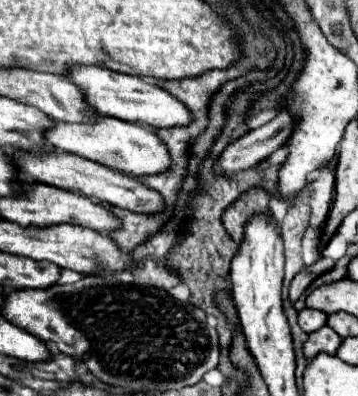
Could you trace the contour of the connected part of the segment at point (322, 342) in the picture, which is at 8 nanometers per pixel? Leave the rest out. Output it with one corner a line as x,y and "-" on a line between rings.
328,325
320,327
318,331
308,333
308,339
304,343
304,357
310,361
312,357
316,357
322,351
334,355
338,345
340,345
340,341
342,341
342,337
338,337

